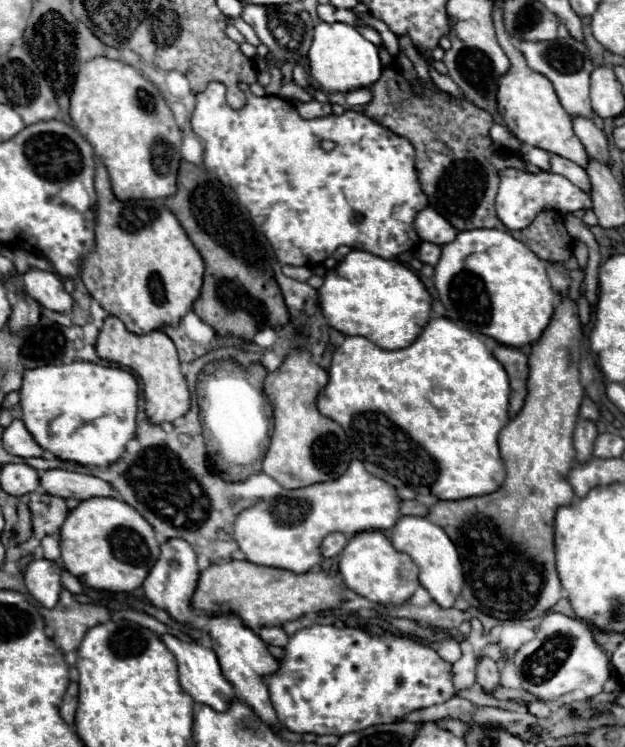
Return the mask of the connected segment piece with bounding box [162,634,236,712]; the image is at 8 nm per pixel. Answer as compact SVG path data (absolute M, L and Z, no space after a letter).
M170 634L162 636L162 642L172 650L172 654L178 660L178 672L180 672L180 686L194 698L196 704L206 704L216 712L226 712L230 708L230 704L236 700L234 688L232 684L222 676L218 658L214 654L212 648L204 648L200 644L188 644L182 642Z

